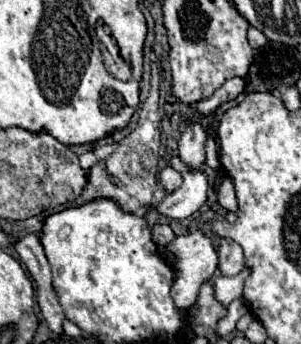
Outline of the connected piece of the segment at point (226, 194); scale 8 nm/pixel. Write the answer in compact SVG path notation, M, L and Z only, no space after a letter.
M224 177L220 189L218 189L218 203L226 209L226 211L236 211L238 209L238 199L234 193L234 181L230 177Z

